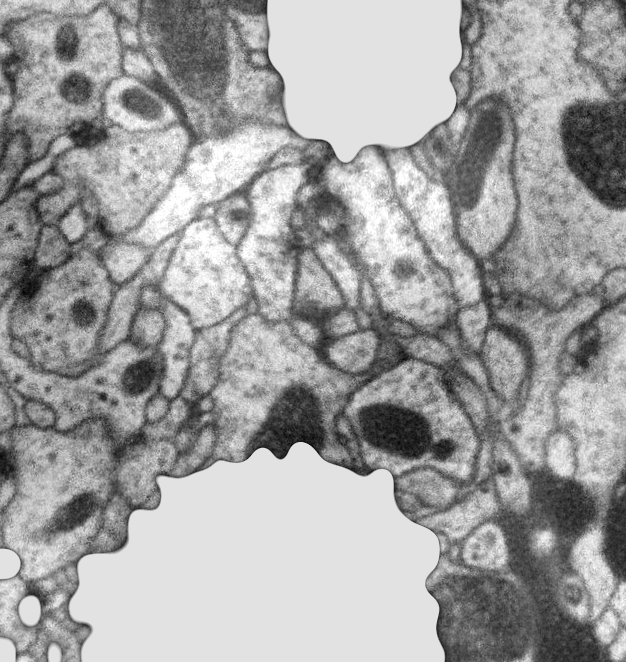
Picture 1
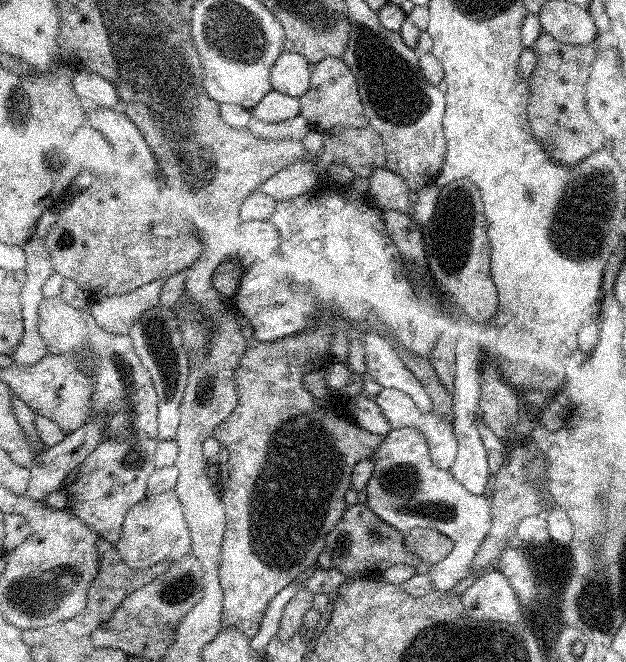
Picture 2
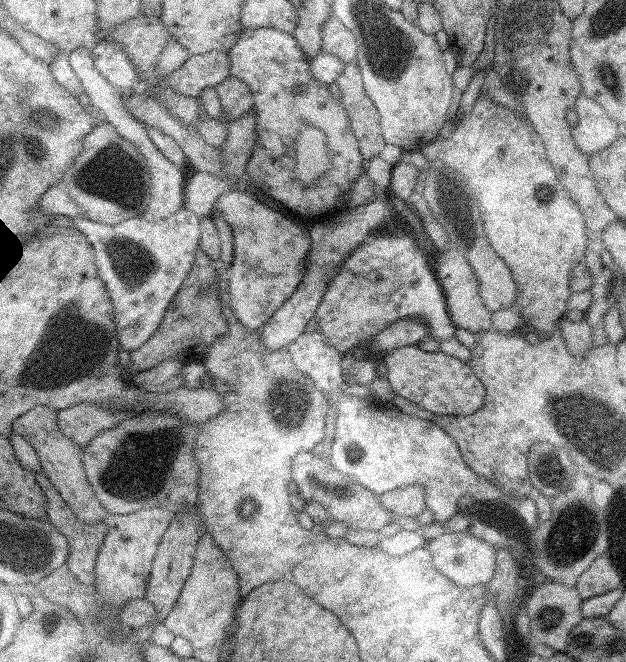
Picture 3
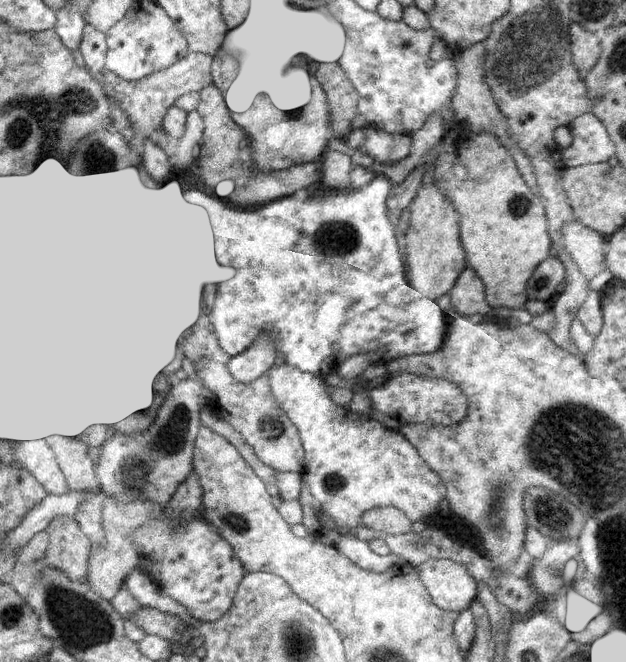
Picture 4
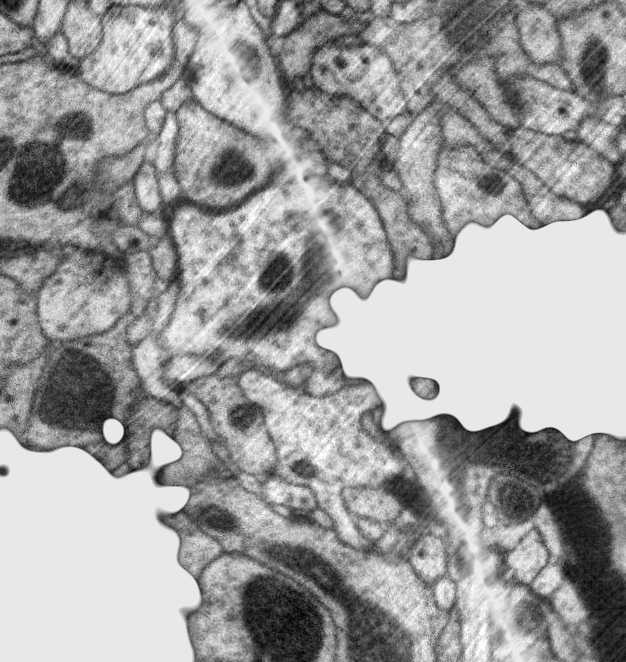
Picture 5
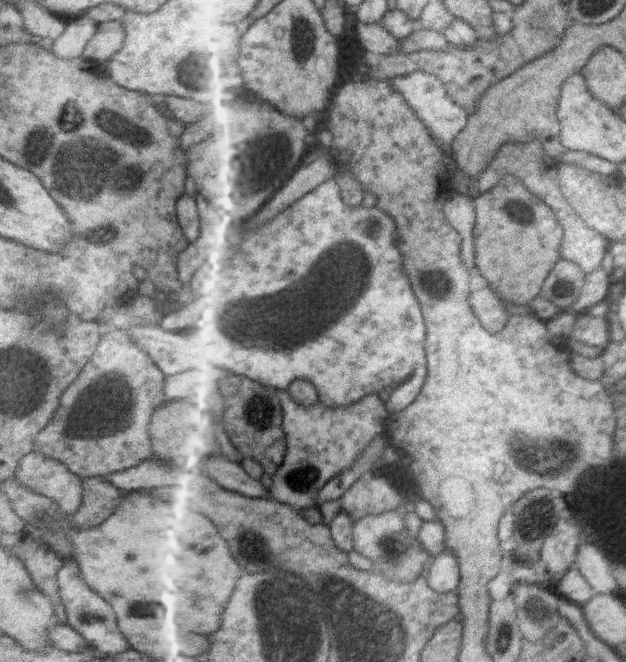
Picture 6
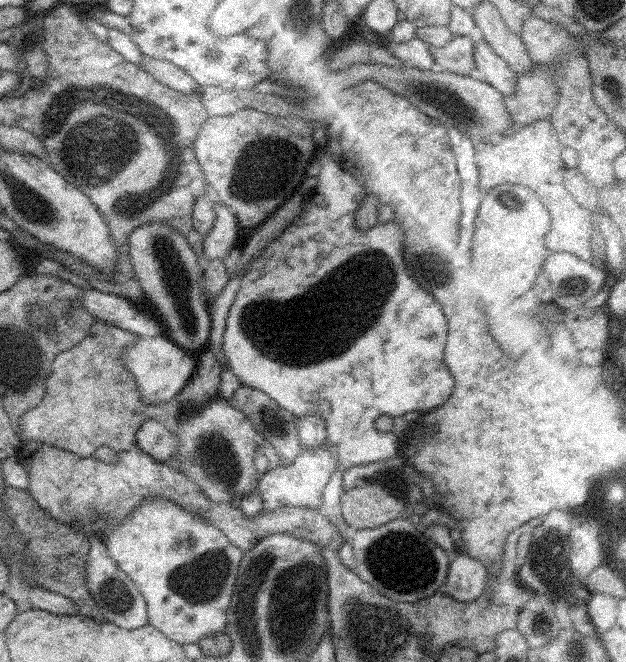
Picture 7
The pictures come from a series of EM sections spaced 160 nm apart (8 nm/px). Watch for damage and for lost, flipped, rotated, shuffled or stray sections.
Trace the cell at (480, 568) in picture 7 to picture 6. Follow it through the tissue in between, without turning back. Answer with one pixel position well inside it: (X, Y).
(444, 575)

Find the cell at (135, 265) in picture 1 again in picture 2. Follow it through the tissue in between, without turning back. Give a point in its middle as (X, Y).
(119, 315)

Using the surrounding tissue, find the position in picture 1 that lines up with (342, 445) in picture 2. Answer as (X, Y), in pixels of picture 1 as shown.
(333, 396)

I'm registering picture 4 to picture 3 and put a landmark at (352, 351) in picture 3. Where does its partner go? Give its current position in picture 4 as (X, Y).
(339, 364)

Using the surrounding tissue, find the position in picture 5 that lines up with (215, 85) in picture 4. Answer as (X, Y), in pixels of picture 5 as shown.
(194, 82)

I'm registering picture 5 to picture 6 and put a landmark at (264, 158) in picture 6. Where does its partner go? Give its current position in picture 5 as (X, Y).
(224, 162)

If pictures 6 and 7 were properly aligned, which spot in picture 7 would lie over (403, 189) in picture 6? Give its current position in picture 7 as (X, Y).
(412, 181)

